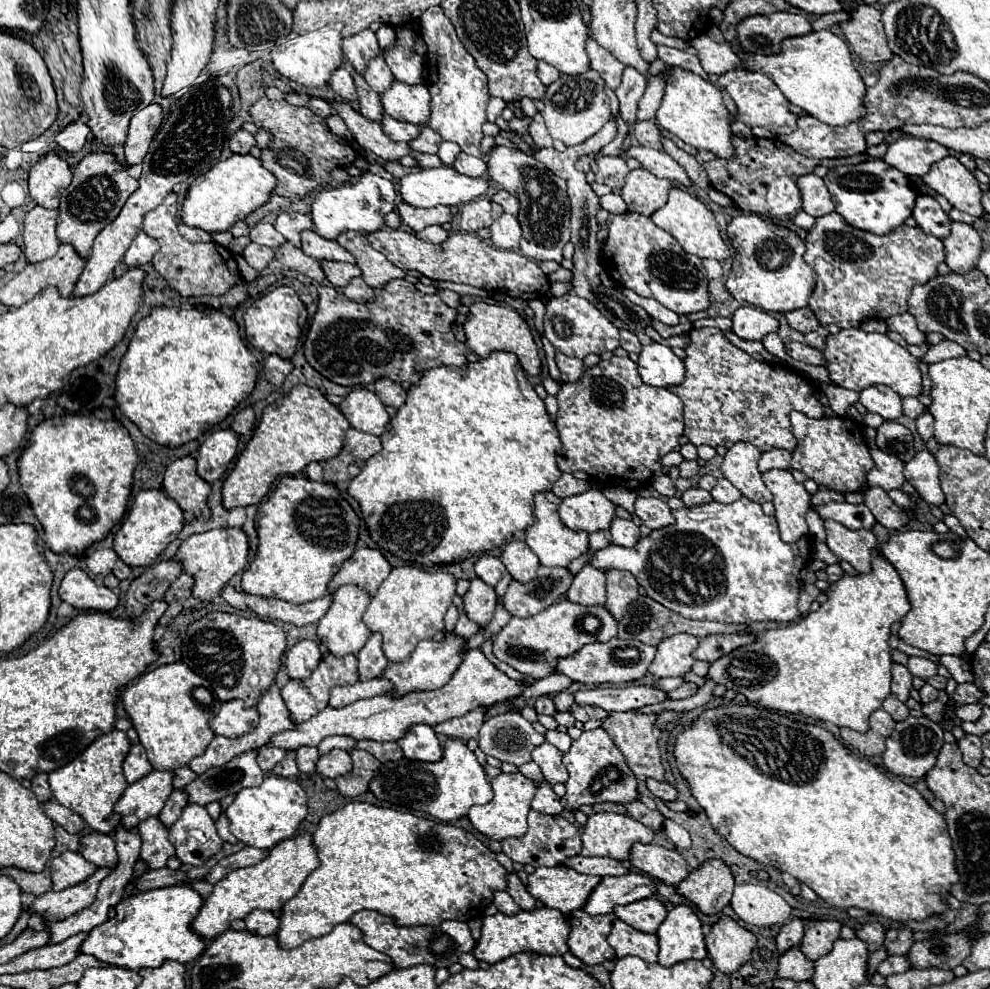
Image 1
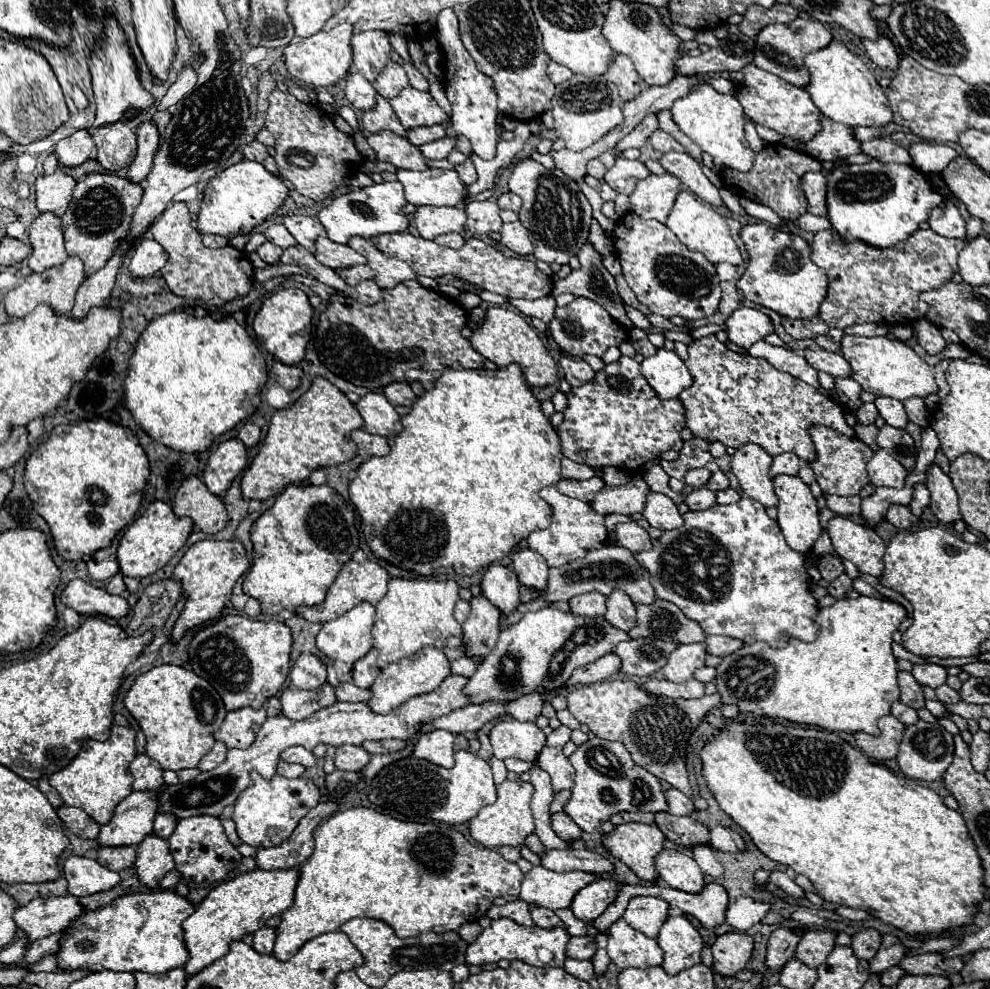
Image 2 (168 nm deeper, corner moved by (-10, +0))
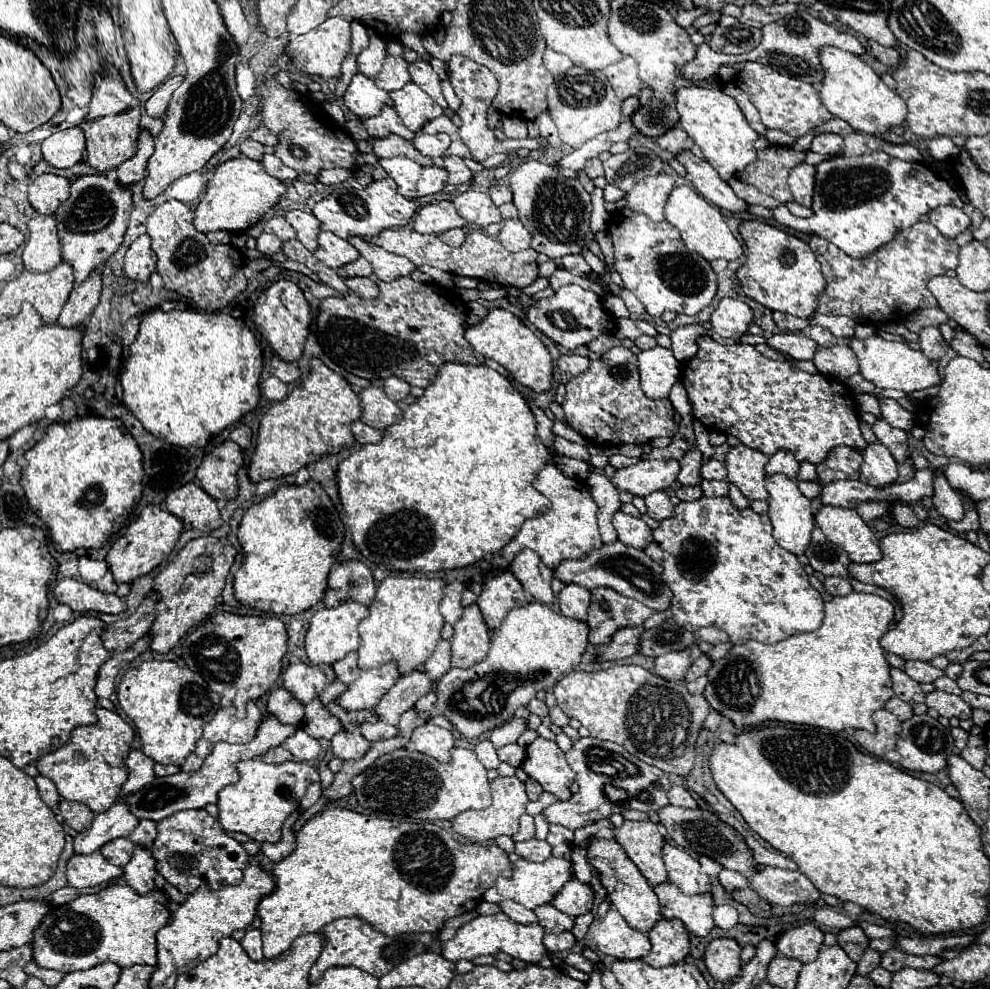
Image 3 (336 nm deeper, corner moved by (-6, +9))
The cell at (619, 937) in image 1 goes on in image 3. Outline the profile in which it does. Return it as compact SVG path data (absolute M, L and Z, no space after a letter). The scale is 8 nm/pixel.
M609 909L609 913L605 915L605 919L595 919L593 921L593 939L595 939L595 945L601 953L607 953L607 955L613 955L615 959L641 959L645 955L649 955L651 951L651 941L645 933L633 929L621 915L617 909Z

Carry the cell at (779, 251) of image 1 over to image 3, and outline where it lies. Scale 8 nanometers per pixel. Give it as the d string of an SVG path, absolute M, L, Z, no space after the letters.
M759 219L743 221L739 233L745 242L746 259L737 269L737 277L745 295L771 311L789 313L793 317L811 317L817 309L817 297L825 289L825 277L809 245Z

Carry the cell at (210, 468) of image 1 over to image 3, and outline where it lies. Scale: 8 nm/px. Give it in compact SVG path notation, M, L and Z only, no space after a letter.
M223 441L203 457L197 467L197 479L213 499L233 499L237 495L235 475L241 465L241 447L233 441Z

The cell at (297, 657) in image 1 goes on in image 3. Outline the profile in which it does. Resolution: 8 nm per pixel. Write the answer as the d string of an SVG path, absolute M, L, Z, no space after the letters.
M303 661L291 663L283 673L285 689L295 693L295 697L299 697L299 701L303 703L309 703L313 697L317 697L325 689L325 683L327 677L323 675L323 671Z

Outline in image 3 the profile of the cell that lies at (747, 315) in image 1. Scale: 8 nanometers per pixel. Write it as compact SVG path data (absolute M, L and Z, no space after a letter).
M721 299L709 321L713 331L717 331L721 337L737 339L745 335L753 323L753 309L739 299Z

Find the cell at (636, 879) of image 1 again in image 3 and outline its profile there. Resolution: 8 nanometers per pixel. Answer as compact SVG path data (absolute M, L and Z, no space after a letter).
M571 879L565 883L565 887L555 895L555 899L551 901L559 911L571 915L571 917L579 917L583 913L587 913L589 909L593 909L593 889L589 883L581 883L579 879Z

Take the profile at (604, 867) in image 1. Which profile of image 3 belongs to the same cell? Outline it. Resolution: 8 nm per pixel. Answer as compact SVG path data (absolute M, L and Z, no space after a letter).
M529 839L523 843L515 843L515 853L529 861L545 861L551 857L551 845L547 841Z

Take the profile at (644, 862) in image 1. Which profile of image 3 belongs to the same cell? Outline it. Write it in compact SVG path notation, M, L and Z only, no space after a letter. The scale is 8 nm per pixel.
M665 843L663 847L663 861L669 873L669 881L681 887L687 895L699 895L705 891L711 891L709 875L695 871L695 863L699 863L691 853L687 853L683 847Z

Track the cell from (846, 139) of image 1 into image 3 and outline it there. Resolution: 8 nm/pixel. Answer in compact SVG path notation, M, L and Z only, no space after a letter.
M819 133L813 137L811 151L813 151L813 147L815 147L815 153L833 155L833 153L839 153L843 149L843 137L835 135L835 133Z

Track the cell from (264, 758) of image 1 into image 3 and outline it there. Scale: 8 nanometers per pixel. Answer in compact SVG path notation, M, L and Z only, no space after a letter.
M299 729L293 737L283 741L281 745L285 751L289 751L299 761L315 761L321 755L321 745L317 739L307 735L303 729Z

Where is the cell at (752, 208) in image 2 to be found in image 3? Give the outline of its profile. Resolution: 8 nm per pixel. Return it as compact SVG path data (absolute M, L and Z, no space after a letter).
M875 151L875 153L859 155L859 157L835 157L835 159L829 159L829 161L823 161L817 165L813 217L809 217L809 219L795 217L789 213L789 209L785 205L777 205L775 209L771 209L771 213L773 213L773 219L785 227L791 227L791 229L803 231L803 233L821 235L851 257L867 257L881 245L889 243L897 231L911 227L913 223L919 221L921 215L929 213L931 209L935 209L939 205L963 207L964 202L957 195L957 191L949 187L947 181L937 179L925 165L907 163L907 161L895 159L887 153Z

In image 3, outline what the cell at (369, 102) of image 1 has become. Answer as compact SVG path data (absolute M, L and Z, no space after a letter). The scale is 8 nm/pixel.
M385 105L379 115L365 117L361 121L363 121L369 137L385 137L389 133L395 133L395 135L399 135L403 139L409 139L409 141L415 137L415 133L409 131L403 125L403 121L399 121L399 115L395 113L395 109L391 105Z

